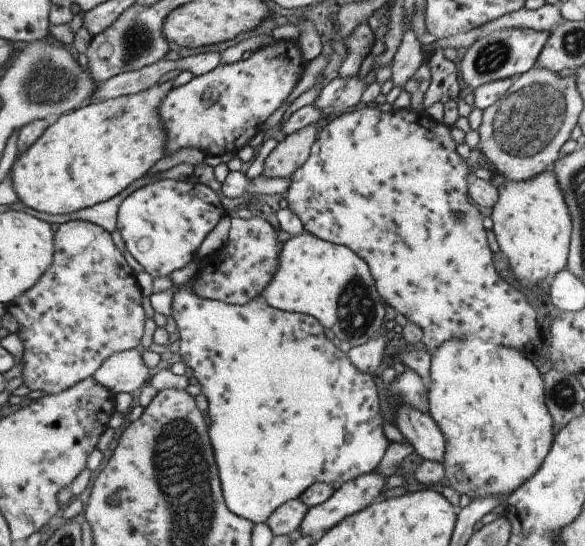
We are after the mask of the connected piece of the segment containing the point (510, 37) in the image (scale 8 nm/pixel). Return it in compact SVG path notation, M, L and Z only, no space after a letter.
M506 28L496 30L484 37L480 36L464 52L458 62L458 72L462 82L470 88L497 81L515 78L535 65L540 50L544 46L549 32L546 30L528 30L526 28Z

